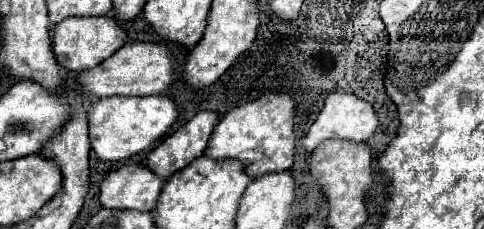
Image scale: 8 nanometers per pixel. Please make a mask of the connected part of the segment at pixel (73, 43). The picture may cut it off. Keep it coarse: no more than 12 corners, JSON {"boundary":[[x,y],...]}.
{"boundary":[[113,17],[55,25],[53,53],[71,73],[91,69],[125,45]]}

